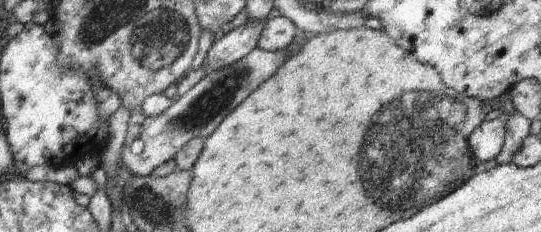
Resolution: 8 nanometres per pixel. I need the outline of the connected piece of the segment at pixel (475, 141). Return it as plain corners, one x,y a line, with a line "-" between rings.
500,119
483,122
470,134
468,143
480,162
493,160
501,151
506,135
506,124

